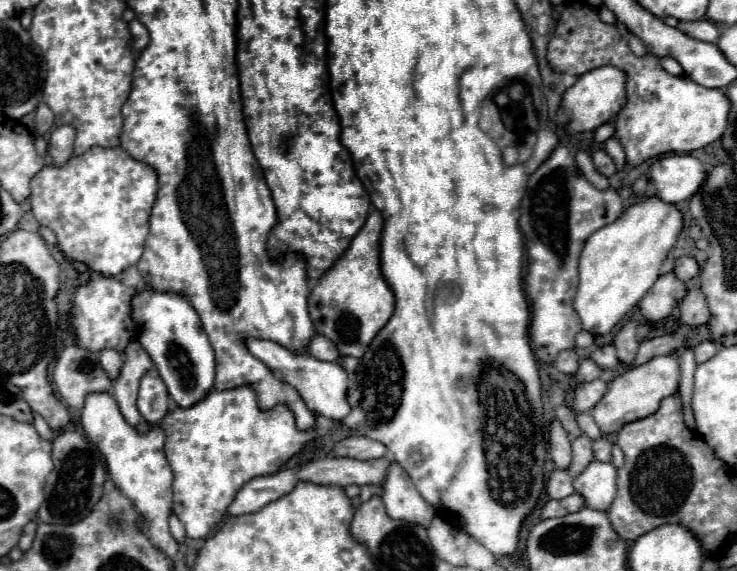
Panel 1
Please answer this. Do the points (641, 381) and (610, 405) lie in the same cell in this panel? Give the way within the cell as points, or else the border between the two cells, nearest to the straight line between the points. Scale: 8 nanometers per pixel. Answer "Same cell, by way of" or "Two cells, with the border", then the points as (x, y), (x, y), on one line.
Same cell, by way of (625, 396)

